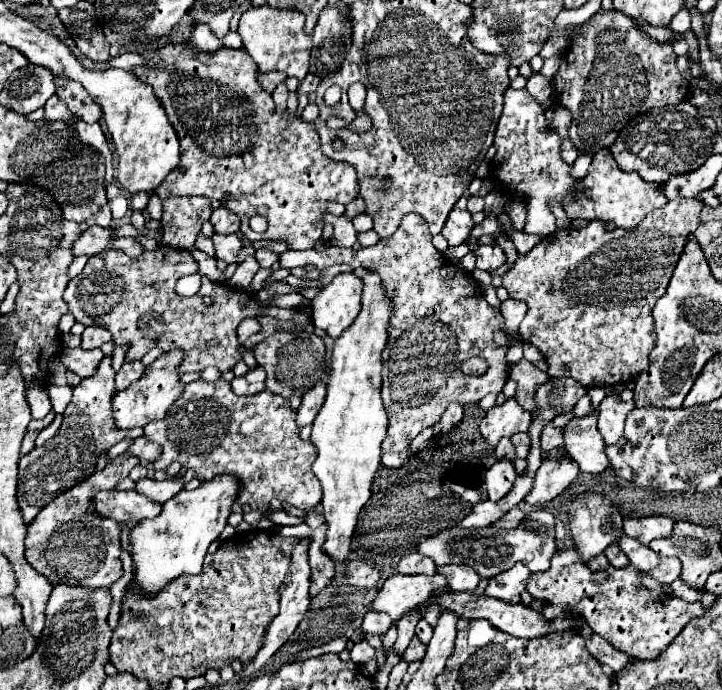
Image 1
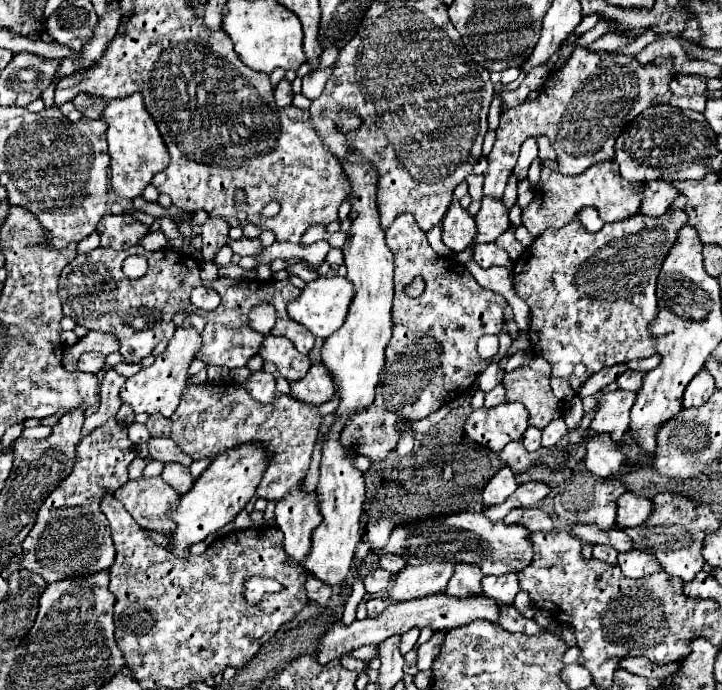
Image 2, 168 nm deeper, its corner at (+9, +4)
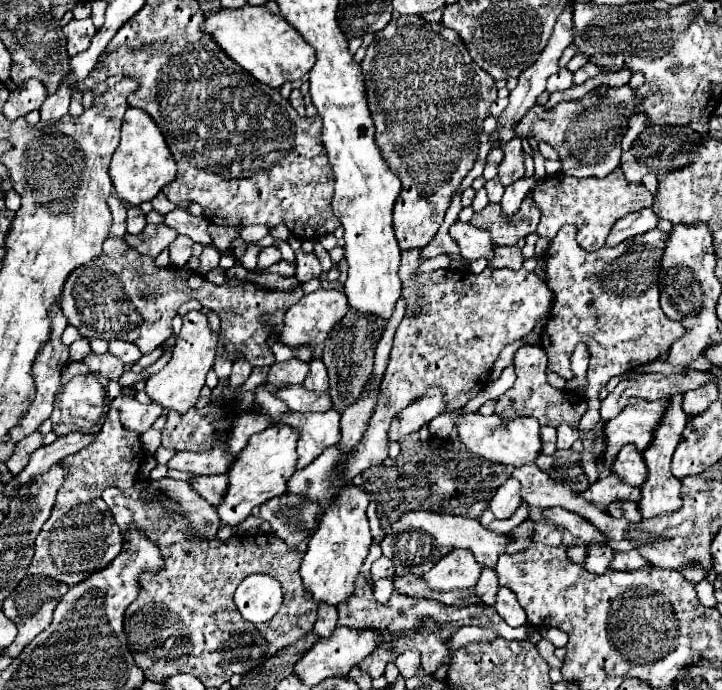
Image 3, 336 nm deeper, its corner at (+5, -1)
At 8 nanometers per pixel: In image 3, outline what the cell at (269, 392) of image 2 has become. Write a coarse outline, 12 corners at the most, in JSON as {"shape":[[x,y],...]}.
{"shape":[[302,386],[276,388],[288,410],[330,410],[328,394],[316,396]]}

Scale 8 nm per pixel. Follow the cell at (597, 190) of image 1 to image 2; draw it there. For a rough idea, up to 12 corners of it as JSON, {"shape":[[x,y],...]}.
{"shape":[[614,161],[576,177],[542,167],[522,225],[534,237],[594,207],[604,223],[640,209],[642,183]]}

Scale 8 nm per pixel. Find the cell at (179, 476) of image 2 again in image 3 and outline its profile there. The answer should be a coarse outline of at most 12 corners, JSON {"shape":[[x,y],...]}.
{"shape":[[224,474],[192,476],[190,486],[206,502],[216,506],[224,488]]}

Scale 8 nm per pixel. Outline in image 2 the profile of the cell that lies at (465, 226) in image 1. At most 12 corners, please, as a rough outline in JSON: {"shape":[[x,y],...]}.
{"shape":[[452,201],[442,241],[454,253],[476,237],[474,217]]}

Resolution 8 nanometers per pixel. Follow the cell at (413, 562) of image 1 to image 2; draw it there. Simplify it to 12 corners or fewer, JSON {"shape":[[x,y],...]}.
{"shape":[[382,555],[378,565],[386,571],[398,573],[406,561],[398,555]]}

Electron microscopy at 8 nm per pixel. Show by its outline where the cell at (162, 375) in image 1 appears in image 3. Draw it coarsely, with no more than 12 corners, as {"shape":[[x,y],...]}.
{"shape":[[188,312],[170,362],[144,392],[188,412],[214,364],[218,334]]}

